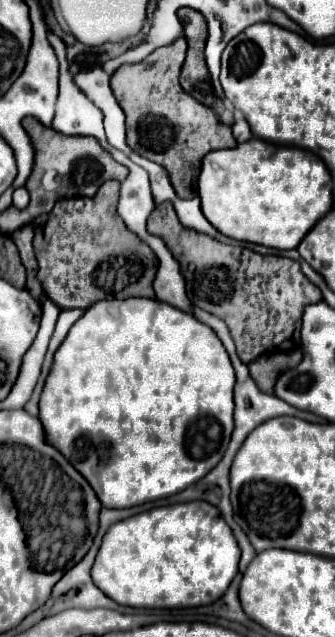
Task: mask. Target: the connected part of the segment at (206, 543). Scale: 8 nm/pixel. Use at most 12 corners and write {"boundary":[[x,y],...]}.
{"boundary":[[202,500],[120,520],[92,578],[134,608],[216,602],[240,548]]}

